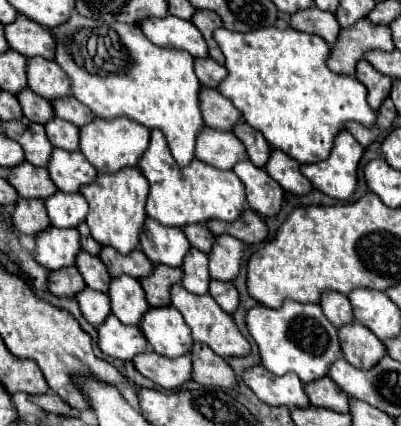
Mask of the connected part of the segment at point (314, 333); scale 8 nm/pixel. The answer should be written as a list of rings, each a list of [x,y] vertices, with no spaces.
[[[284,299],[278,309],[256,305],[246,313],[246,327],[260,351],[260,363],[272,375],[296,373],[302,383],[320,379],[326,375],[328,365],[342,357],[336,327],[324,317],[320,305],[298,303]]]

